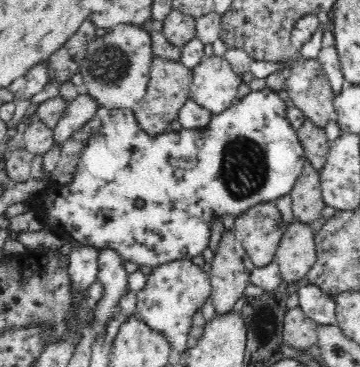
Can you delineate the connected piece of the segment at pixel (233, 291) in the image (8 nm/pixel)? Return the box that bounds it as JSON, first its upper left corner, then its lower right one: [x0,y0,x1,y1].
[208,230,255,314]

